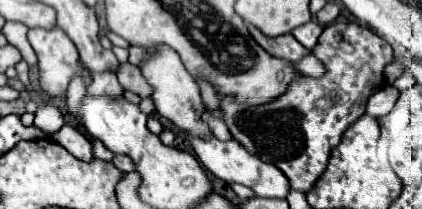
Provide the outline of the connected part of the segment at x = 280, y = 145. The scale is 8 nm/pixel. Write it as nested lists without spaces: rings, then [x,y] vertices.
[[[355,22],[327,24],[313,52],[315,52],[317,60],[325,66],[325,74],[319,78],[295,74],[287,92],[283,96],[279,96],[277,100],[271,100],[271,102],[259,104],[259,106],[249,106],[249,104],[239,104],[233,96],[219,96],[221,118],[229,126],[231,136],[237,142],[241,142],[243,146],[247,146],[247,150],[251,150],[251,154],[263,158],[263,162],[271,162],[271,164],[279,166],[279,170],[289,178],[291,186],[301,192],[307,192],[315,184],[315,180],[323,174],[323,170],[329,164],[331,150],[341,142],[343,132],[357,118],[361,118],[365,114],[367,100],[371,98],[371,94],[375,90],[379,90],[385,84],[385,76],[383,76],[385,66],[389,62],[393,62],[393,48],[381,36],[377,36],[373,30],[363,28]]]

